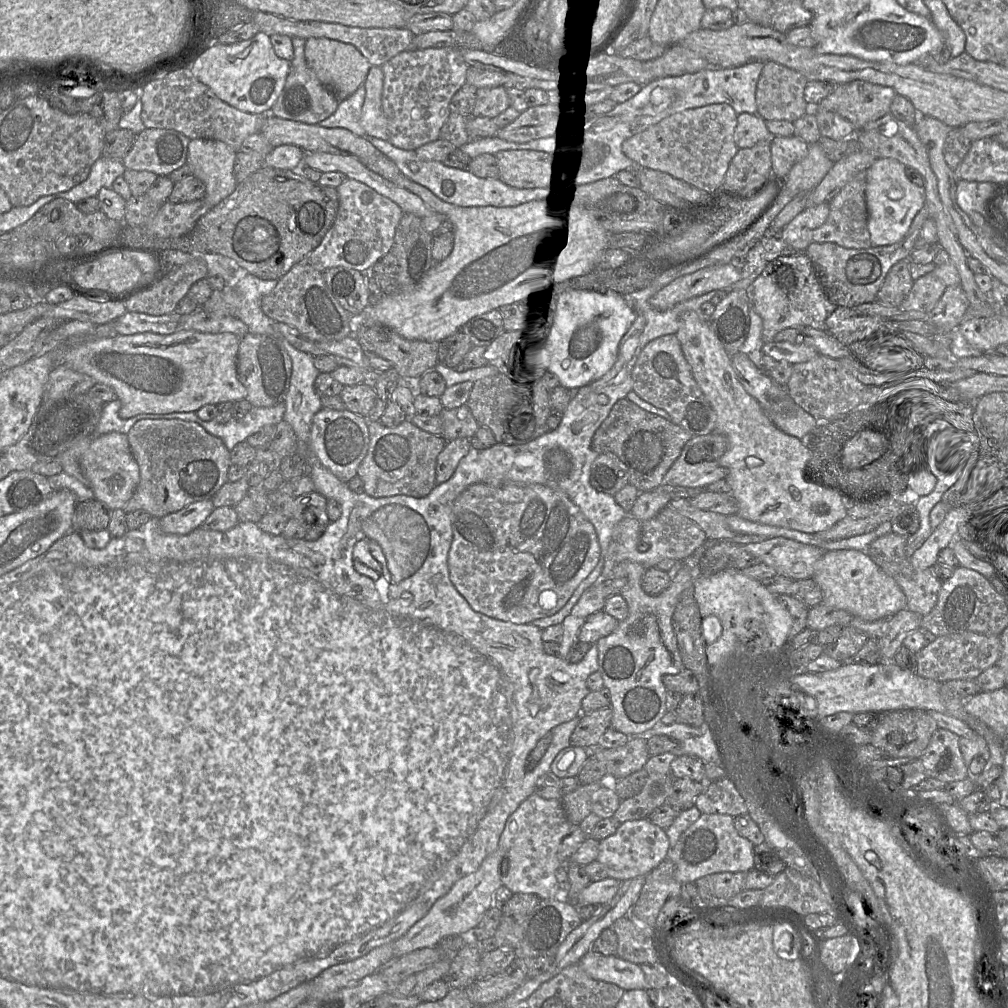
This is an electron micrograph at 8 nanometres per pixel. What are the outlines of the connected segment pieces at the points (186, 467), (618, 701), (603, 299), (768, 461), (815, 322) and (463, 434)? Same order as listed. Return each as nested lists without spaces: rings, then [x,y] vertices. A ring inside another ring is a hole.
[[[142,419],[132,426],[127,436],[132,454],[140,468],[140,481],[132,498],[122,508],[126,513],[144,510],[151,517],[161,519],[194,502],[212,499],[228,481],[230,451],[220,438],[195,422],[180,419]]]
[[[628,560],[614,567],[613,577],[626,580],[620,595],[627,602],[628,617],[620,621],[612,633],[596,642],[598,671],[604,680],[604,687],[611,694],[611,728],[629,737],[641,735],[662,719],[668,711],[667,688],[662,678],[686,669],[679,653],[672,616],[682,592],[693,587],[692,568],[683,565],[672,575],[670,586],[659,595],[649,595],[643,590],[642,579],[646,570],[643,565]]]
[[[568,291],[557,301],[558,313],[545,344],[549,374],[571,390],[588,385],[614,365],[619,344],[636,318],[625,298],[615,292]]]
[[[687,311],[682,315],[675,335],[691,367],[692,375],[715,415],[714,432],[724,435],[727,439],[728,447],[719,463],[727,470],[725,479],[737,501],[737,514],[749,521],[809,534],[828,530],[844,518],[848,509],[848,500],[834,488],[808,481],[805,477],[805,467],[810,459],[807,446],[800,439],[780,430],[760,404],[745,391],[732,366],[731,355],[715,337],[707,321],[702,320],[697,311]]]
[[[806,252],[778,257],[768,263],[746,291],[752,308],[762,318],[764,343],[774,341],[779,332],[793,327],[810,327],[825,331],[826,319],[839,307],[829,300]]]
[[[466,404],[454,409],[442,409],[439,414],[442,422],[441,436],[446,442],[457,438],[472,438],[479,428]]]

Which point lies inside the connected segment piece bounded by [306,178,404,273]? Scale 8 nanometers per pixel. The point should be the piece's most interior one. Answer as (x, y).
(363, 232)

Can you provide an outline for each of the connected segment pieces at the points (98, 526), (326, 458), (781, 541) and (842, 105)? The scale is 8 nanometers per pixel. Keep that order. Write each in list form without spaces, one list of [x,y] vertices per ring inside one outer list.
[[[95,498],[78,502],[73,516],[72,530],[83,532],[108,529],[112,511]]]
[[[321,408],[312,420],[310,449],[320,463],[340,481],[348,483],[367,454],[369,446],[368,421],[345,409],[342,411]]]
[[[784,537],[746,544],[743,545],[743,549],[774,568],[777,574],[793,580],[811,578],[816,570],[817,561],[824,554],[824,550],[818,546]]]
[[[855,80],[839,84],[835,91],[810,110],[832,111],[849,120],[859,130],[869,122],[890,113],[891,103],[896,96],[893,88]]]

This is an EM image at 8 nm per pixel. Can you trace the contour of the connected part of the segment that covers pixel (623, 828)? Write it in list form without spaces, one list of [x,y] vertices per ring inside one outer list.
[[[648,818],[629,820],[620,823],[613,835],[600,841],[597,861],[606,867],[609,877],[624,882],[648,875],[668,857],[669,851],[666,830],[653,824]]]

